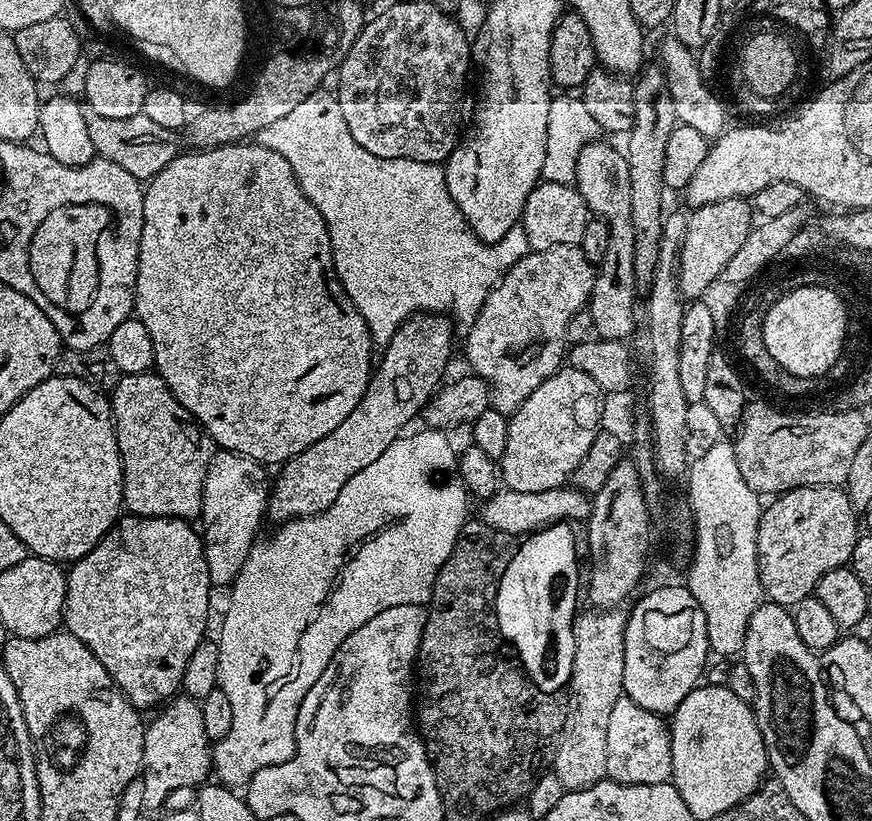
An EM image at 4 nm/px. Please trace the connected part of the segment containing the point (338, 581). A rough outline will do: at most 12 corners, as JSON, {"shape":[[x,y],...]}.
{"shape":[[449,433],[401,434],[230,585],[214,776],[296,753],[302,698],[469,519]]}

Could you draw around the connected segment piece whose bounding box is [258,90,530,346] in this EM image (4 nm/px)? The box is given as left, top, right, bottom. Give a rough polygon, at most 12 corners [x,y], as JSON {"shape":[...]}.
{"shape":[[318,90],[258,142],[318,206],[376,346],[476,321],[529,249],[439,164],[378,158]]}

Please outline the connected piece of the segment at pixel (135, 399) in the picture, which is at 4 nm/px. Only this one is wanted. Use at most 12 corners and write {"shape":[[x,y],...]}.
{"shape":[[155,371],[110,393],[123,507],[191,521],[212,440]]}

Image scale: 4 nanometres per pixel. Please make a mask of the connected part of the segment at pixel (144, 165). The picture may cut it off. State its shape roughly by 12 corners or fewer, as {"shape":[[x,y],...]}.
{"shape":[[85,111],[101,160],[147,182],[175,156],[181,137],[143,114]]}

